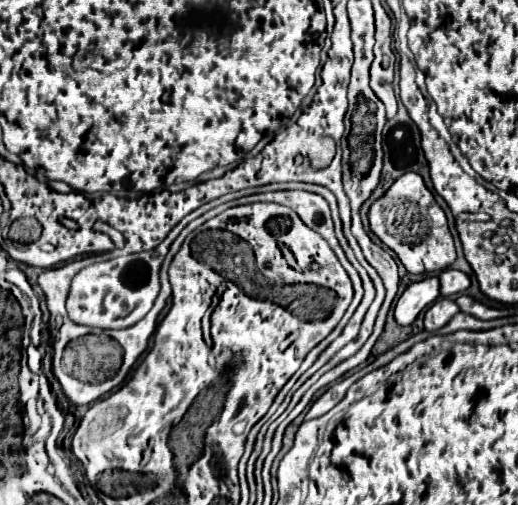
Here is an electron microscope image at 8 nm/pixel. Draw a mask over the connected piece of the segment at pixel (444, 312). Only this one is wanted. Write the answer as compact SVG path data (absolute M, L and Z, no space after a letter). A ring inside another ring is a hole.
M439 297L425 313L425 329L427 331L437 331L443 325L447 325L461 309L457 309L457 303L453 299L443 299Z

